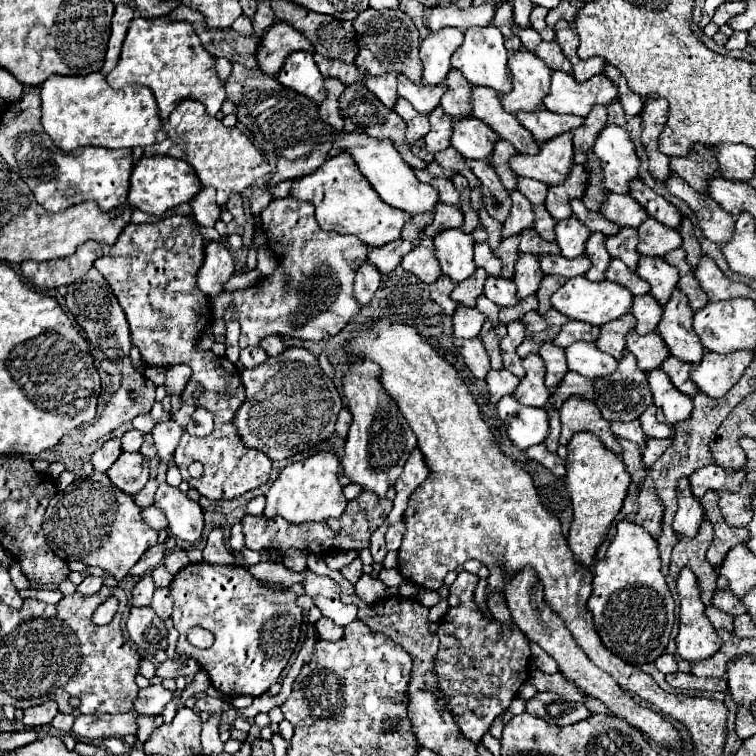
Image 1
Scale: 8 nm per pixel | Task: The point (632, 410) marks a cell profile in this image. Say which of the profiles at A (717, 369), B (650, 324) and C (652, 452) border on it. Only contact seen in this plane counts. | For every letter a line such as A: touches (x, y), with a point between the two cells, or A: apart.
A: apart
B: apart
C: apart

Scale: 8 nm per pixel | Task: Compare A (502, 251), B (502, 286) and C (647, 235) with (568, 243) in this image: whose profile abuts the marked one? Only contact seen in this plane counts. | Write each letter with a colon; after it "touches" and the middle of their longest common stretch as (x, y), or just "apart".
A: apart
B: apart
C: apart

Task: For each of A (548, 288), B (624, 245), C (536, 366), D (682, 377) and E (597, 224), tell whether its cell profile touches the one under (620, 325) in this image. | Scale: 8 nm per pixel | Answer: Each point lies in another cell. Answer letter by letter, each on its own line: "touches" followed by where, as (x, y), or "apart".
A: apart
B: apart
C: apart
D: apart
E: apart

